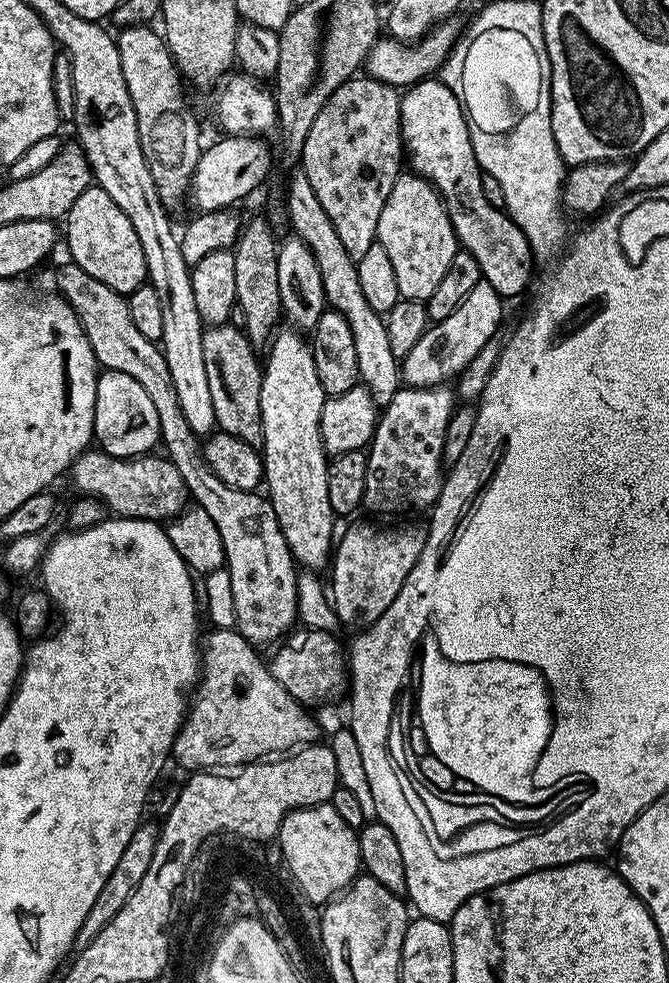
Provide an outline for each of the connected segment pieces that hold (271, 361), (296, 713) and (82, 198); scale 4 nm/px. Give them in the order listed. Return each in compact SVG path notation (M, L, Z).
M277 331L267 349L268 361L262 364L264 377L262 378L262 459L264 461L263 483L268 484L266 495L274 506L274 514L278 518L278 526L292 551L292 558L297 565L308 570L327 569L330 557L334 552L334 536L332 540L332 520L334 513L330 506L326 474L328 473L329 455L322 446L320 433L320 419L322 406L325 402L322 382L318 382L318 370L314 366L312 349L309 341L304 340L299 331Z
M218 628L209 631L202 640L202 671L198 677L198 683L194 689L194 695L191 697L188 705L188 711L184 718L184 724L180 728L180 733L176 735L176 741L172 747L171 759L177 760L182 767L188 768L189 773L201 770L236 770L245 764L255 764L263 761L265 758L275 757L277 754L288 754L293 750L299 750L309 744L315 744L321 739L320 728L314 721L308 717L309 709L300 701L294 699L282 686L276 678L274 678L271 669L264 663L260 662L256 657L257 649L249 644L246 638L242 638L240 633L232 628Z
M90 186L78 194L78 202L68 212L68 225L62 228L62 236L68 239L68 252L71 263L82 266L86 274L106 282L110 290L125 294L138 290L148 279L146 258L142 254L142 242L138 242L138 233L130 226L130 218L122 214L118 202L98 186Z

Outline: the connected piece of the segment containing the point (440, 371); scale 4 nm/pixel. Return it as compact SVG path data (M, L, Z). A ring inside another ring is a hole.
M483 279L462 298L462 302L450 314L450 318L435 321L418 340L414 350L406 354L402 361L402 376L413 388L434 388L455 381L462 370L474 359L474 354L490 342L492 336L501 331L500 319L504 316L505 301Z

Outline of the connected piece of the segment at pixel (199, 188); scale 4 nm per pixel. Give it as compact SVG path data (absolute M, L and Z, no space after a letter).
M228 134L217 144L203 149L200 161L192 175L190 200L197 204L201 213L222 211L244 200L268 176L272 166L272 152L256 134Z

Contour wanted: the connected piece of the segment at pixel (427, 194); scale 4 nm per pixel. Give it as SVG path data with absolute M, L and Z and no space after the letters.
M402 174L394 182L394 190L390 190L390 198L386 198L386 206L382 206L382 214L378 217L376 238L394 266L398 290L405 300L427 302L438 282L446 278L446 270L450 270L458 250L444 199L429 180L415 174Z

